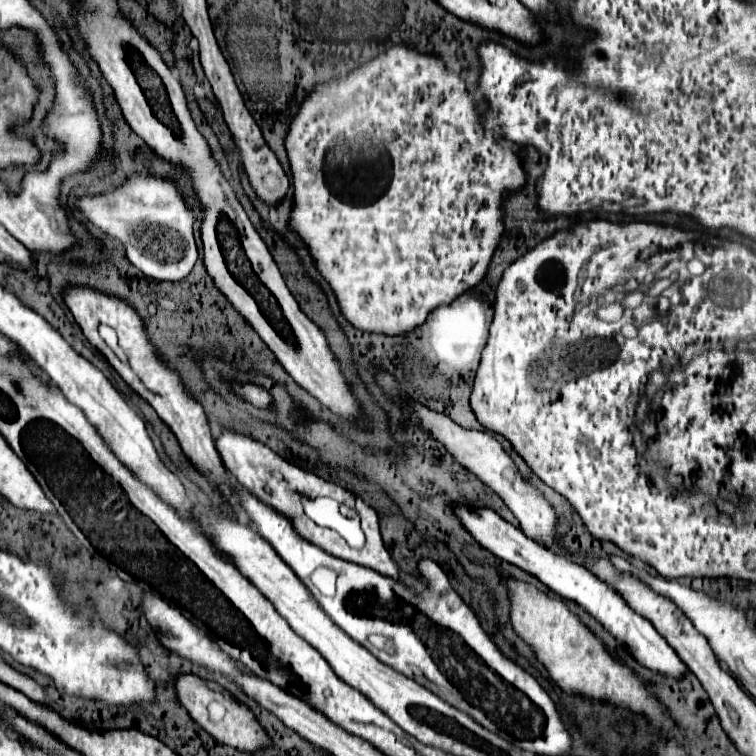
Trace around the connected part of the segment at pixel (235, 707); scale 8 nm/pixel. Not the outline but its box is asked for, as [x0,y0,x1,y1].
[174,675,272,753]

